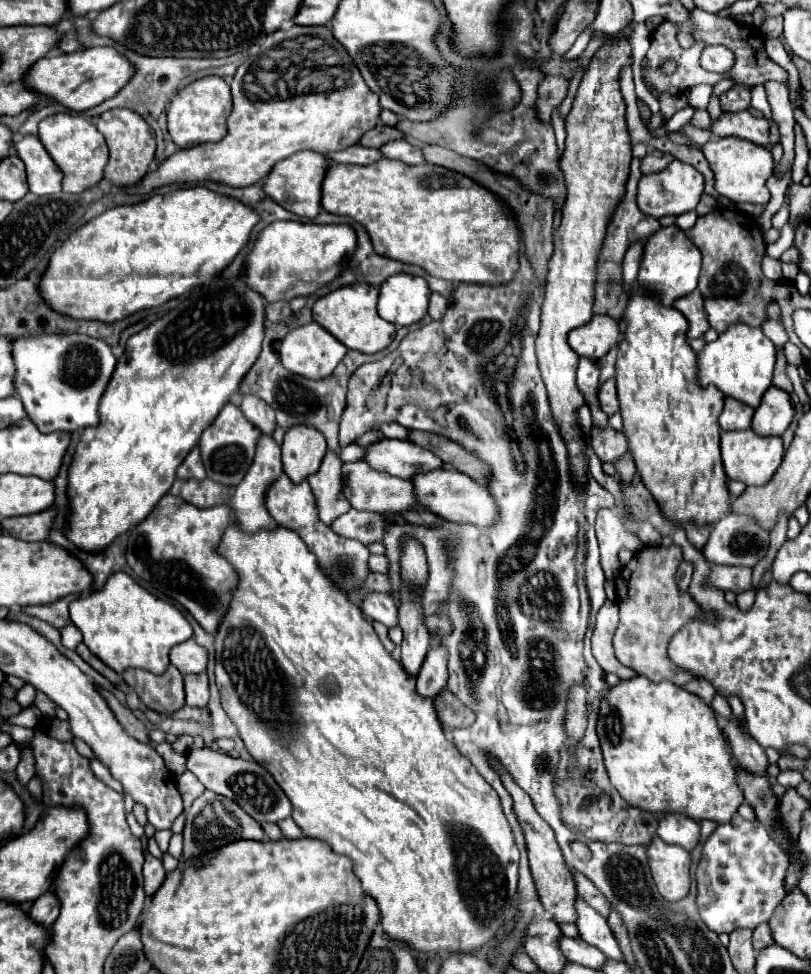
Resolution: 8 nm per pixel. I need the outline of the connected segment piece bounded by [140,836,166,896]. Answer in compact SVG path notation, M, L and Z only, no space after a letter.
M142 836L140 840L142 840L144 858L146 858L146 862L144 862L144 890L148 892L148 896L152 896L152 894L160 888L160 884L164 882L166 870L164 870L164 866L162 866L162 860L154 858L154 856L148 852L148 838Z

